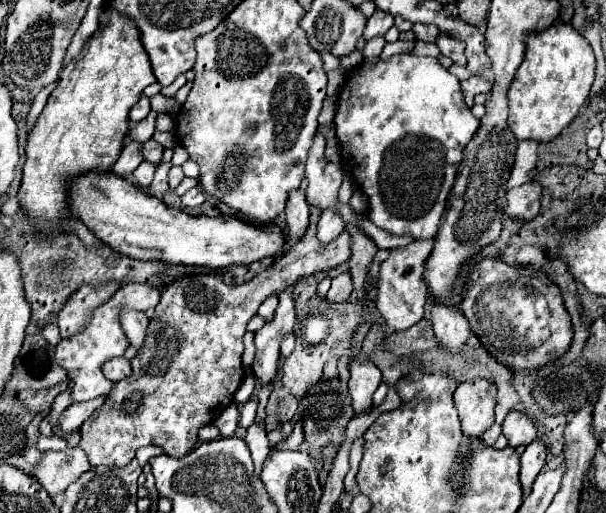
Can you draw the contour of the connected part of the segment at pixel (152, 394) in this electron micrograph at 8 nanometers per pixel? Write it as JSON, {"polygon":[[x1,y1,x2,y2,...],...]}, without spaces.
{"polygon":[[310,206,310,226,306,234,280,258,280,262,256,274,250,282,244,282,240,286,226,286,222,282,222,276,218,274,198,274,186,276,166,286,160,304,156,306,156,316,150,320,144,346,138,350,136,358,130,360,132,376,114,384,106,404,94,414,94,418,88,418,80,428,80,448,84,450,92,466,126,466,134,458,136,450,148,444,162,446,164,452,174,458,184,458,196,446,198,430,206,424,212,424,220,416,220,412,234,400,234,392,244,380,242,336,246,332,248,320,258,314,260,304,268,296,286,290,286,286,294,286,300,276,330,270,350,258,350,234,344,230,334,242,318,246,318,238,314,238,316,224,318,208]]}

